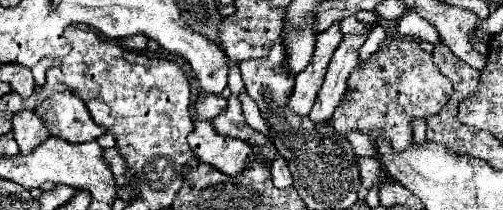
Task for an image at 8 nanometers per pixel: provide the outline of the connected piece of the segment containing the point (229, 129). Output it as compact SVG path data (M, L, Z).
M234 65L230 69L230 79L228 79L228 87L232 89L232 95L228 99L228 105L226 109L220 111L220 115L216 115L212 119L212 127L218 135L224 135L224 137L236 137L236 139L242 139L246 143L250 143L252 147L258 147L260 153L266 157L268 163L272 163L278 155L274 143L264 137L262 133L254 131L246 121L244 121L244 115L242 115L242 107L240 107L240 99L238 99L238 93L240 93L240 69L238 65Z

